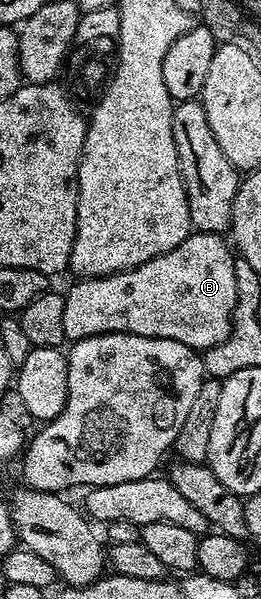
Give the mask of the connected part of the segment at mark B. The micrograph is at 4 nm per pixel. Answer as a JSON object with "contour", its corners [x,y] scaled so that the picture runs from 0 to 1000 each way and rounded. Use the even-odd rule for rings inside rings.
{"contour":[[[736,386],[709,404],[693,404],[693,411],[663,411],[663,417],[502,447],[490,454],[291,466],[291,474],[272,482],[253,482],[241,497],[257,568],[284,571],[364,559],[475,554],[571,564],[670,566],[751,584],[831,578],[877,564],[893,518],[908,511],[900,436],[904,429],[851,392]]]}

